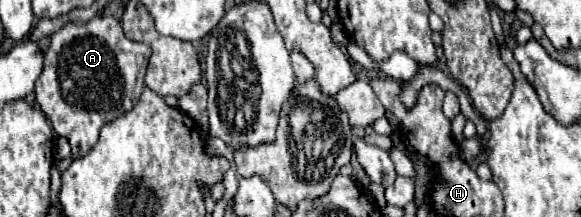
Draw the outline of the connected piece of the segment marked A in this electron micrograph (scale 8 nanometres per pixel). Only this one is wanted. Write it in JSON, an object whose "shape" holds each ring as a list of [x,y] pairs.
{"shape":[[[96,16],[84,26],[66,24],[62,30],[52,34],[52,44],[44,58],[44,70],[36,80],[36,102],[42,108],[44,116],[50,120],[54,132],[58,136],[68,138],[72,146],[72,158],[86,156],[90,148],[98,140],[98,132],[104,124],[120,118],[140,100],[144,88],[144,72],[148,66],[148,46],[140,42],[132,42],[124,36],[120,22],[112,16]]]}

